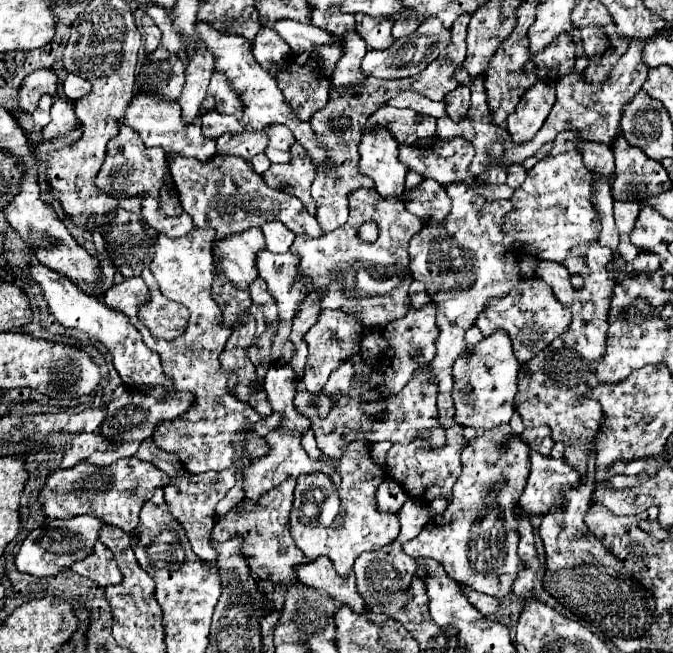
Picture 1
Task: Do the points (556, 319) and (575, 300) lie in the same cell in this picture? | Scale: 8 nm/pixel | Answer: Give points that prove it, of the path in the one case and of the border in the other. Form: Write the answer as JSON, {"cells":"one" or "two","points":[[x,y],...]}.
{"cells":"two","points":[[538,354],[546,350],[548,346],[551,346],[555,339],[566,334],[570,330],[572,321],[571,311],[555,297],[551,285],[541,279]]}

